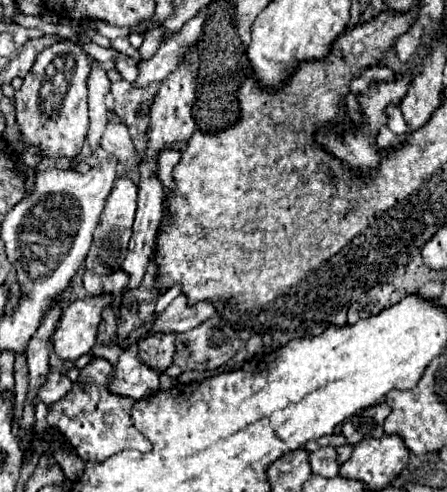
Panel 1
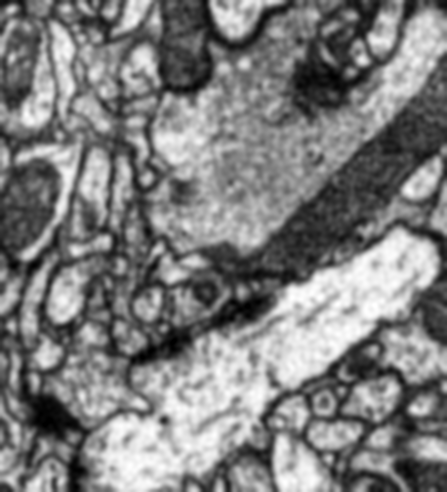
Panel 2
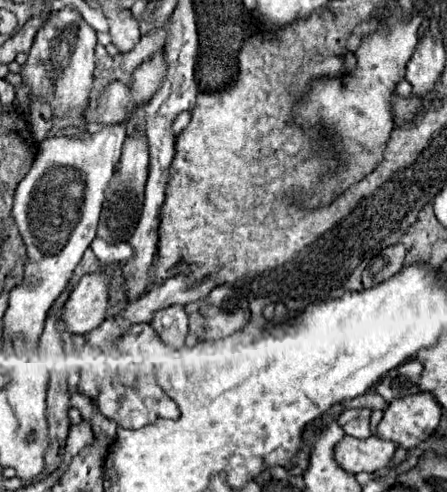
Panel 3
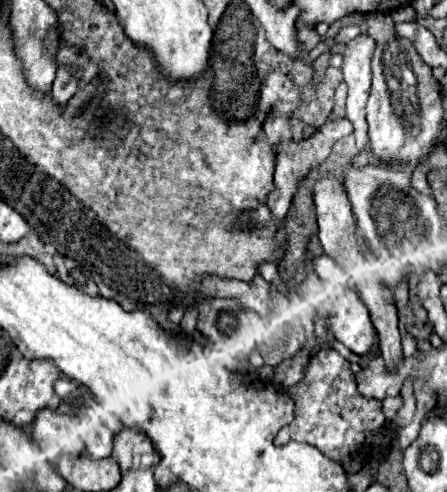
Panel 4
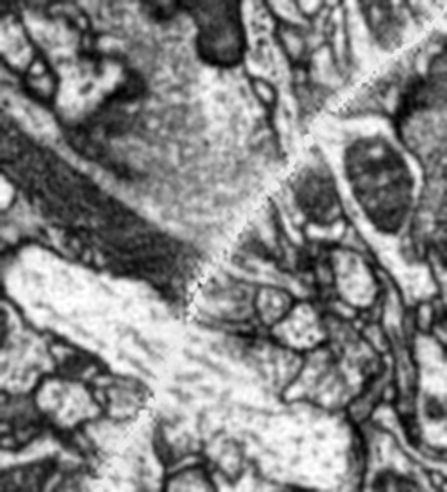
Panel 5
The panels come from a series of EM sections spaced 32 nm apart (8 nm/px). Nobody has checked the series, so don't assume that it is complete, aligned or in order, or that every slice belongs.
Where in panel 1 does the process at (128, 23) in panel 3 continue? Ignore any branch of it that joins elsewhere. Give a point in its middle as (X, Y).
(128, 67)

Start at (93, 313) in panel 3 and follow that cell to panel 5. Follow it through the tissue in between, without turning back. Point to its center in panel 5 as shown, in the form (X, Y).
(354, 284)

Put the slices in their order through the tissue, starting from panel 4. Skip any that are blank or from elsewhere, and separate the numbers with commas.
4, 2, 1, 5, 3

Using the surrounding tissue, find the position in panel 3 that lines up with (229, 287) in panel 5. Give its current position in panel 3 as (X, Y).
(211, 304)

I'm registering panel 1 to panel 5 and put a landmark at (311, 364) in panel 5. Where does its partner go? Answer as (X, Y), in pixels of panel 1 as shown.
(118, 414)

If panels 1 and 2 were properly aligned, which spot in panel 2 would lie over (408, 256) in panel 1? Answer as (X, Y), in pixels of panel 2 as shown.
(387, 192)

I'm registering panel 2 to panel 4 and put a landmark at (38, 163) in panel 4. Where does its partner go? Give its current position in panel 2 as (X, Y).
(386, 125)

